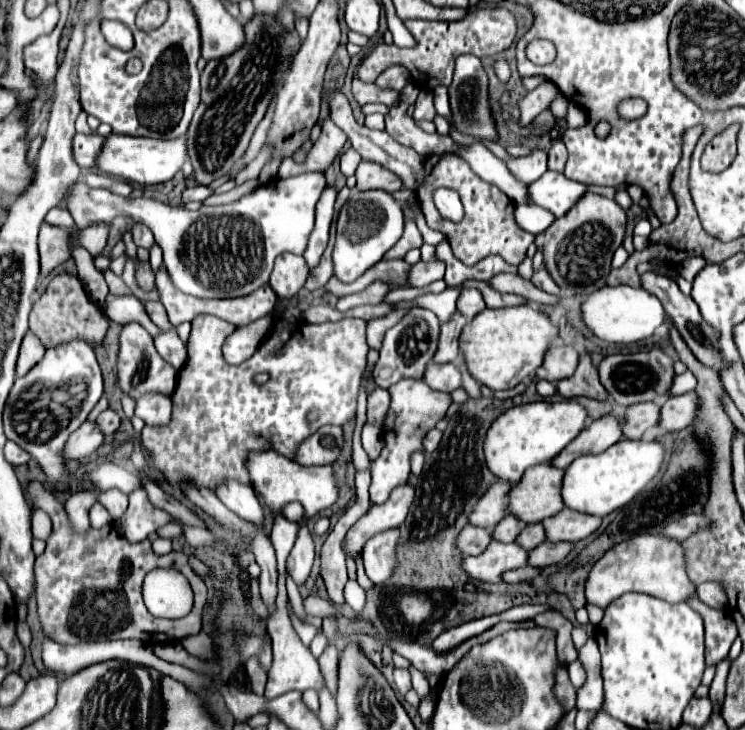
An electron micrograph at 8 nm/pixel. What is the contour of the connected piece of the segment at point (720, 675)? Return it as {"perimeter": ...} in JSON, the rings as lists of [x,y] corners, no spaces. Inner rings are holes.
{"perimeter":[[[725,659],[725,663],[719,663],[717,667],[717,673],[715,673],[715,679],[711,683],[711,689],[709,689],[709,699],[711,703],[723,703],[723,697],[725,697],[725,679],[727,679],[727,673],[729,673],[729,659]]]}

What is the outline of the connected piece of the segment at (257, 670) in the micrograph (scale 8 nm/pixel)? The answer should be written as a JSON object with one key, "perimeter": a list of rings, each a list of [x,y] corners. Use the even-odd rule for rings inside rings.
{"perimeter":[[[251,657],[245,663],[244,668],[250,679],[252,691],[258,695],[263,695],[267,682],[267,674],[261,665],[259,665],[259,659],[257,657]]]}

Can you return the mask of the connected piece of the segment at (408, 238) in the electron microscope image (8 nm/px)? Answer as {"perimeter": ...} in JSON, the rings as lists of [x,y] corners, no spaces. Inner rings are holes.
{"perimeter":[[[407,217],[405,219],[405,231],[403,231],[401,239],[395,243],[395,247],[391,247],[391,251],[387,251],[387,255],[383,255],[383,259],[403,259],[409,249],[415,249],[421,245],[423,245],[423,239],[421,239],[413,219]]]}

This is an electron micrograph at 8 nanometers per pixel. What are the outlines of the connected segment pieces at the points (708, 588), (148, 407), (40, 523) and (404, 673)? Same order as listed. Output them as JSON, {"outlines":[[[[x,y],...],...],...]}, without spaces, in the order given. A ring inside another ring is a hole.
{"outlines":[[[[701,583],[699,597],[705,605],[709,605],[713,609],[725,609],[725,605],[727,605],[727,595],[719,583]]],[[[145,393],[137,399],[135,415],[141,417],[147,425],[159,425],[167,423],[171,415],[171,403],[169,397],[163,393]]],[[[33,511],[33,537],[35,539],[47,539],[51,533],[51,521],[45,511]]],[[[395,669],[395,671],[393,671],[393,677],[395,677],[395,685],[397,685],[399,693],[405,695],[405,693],[411,689],[411,677],[409,677],[409,671],[407,671],[407,669]]]]}

